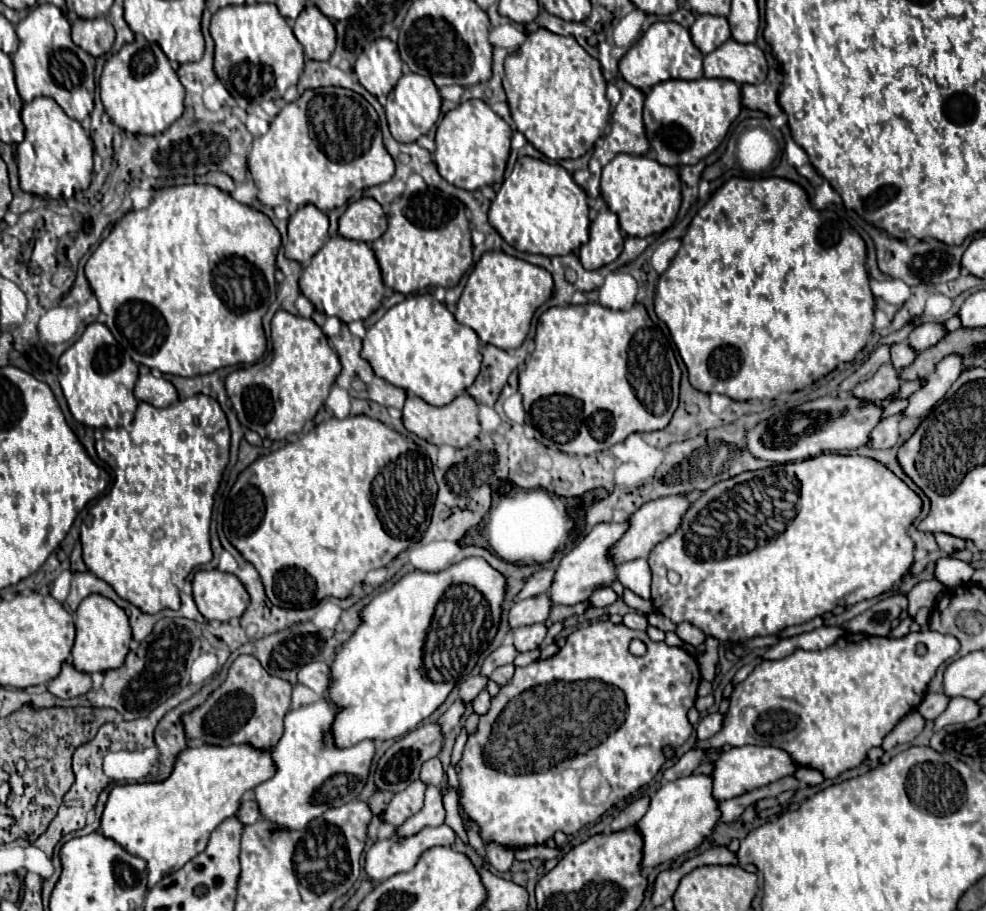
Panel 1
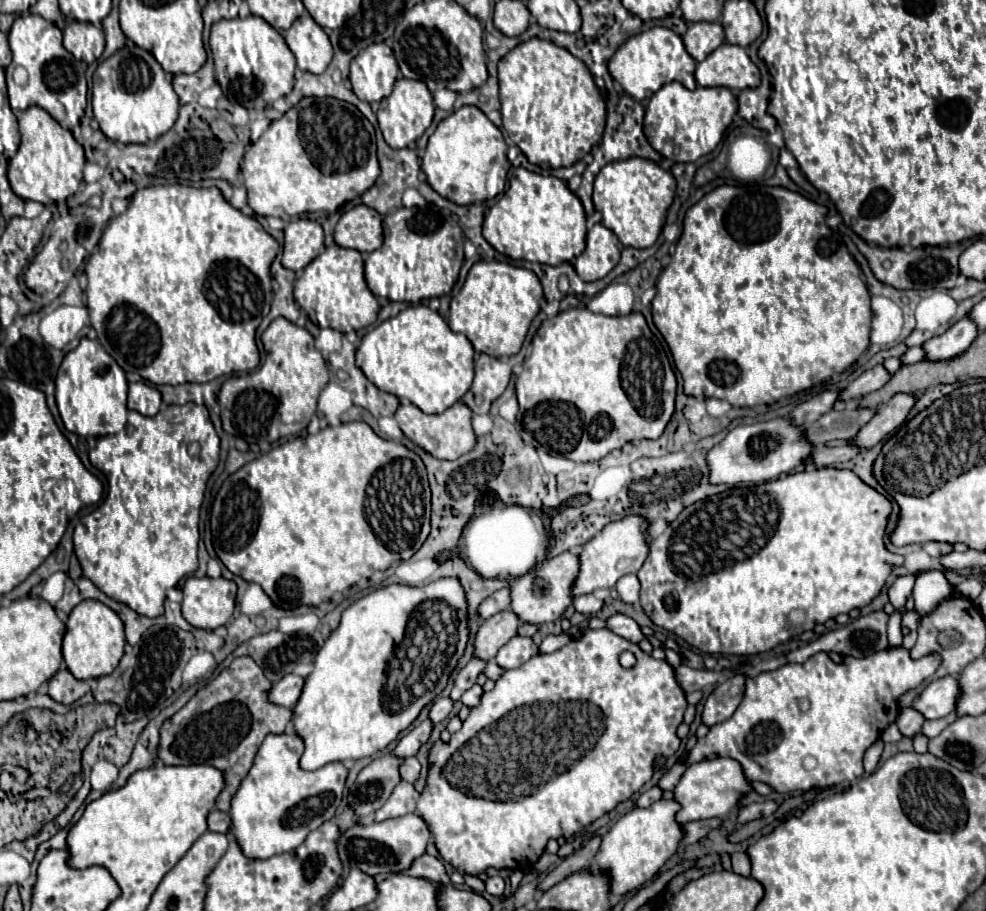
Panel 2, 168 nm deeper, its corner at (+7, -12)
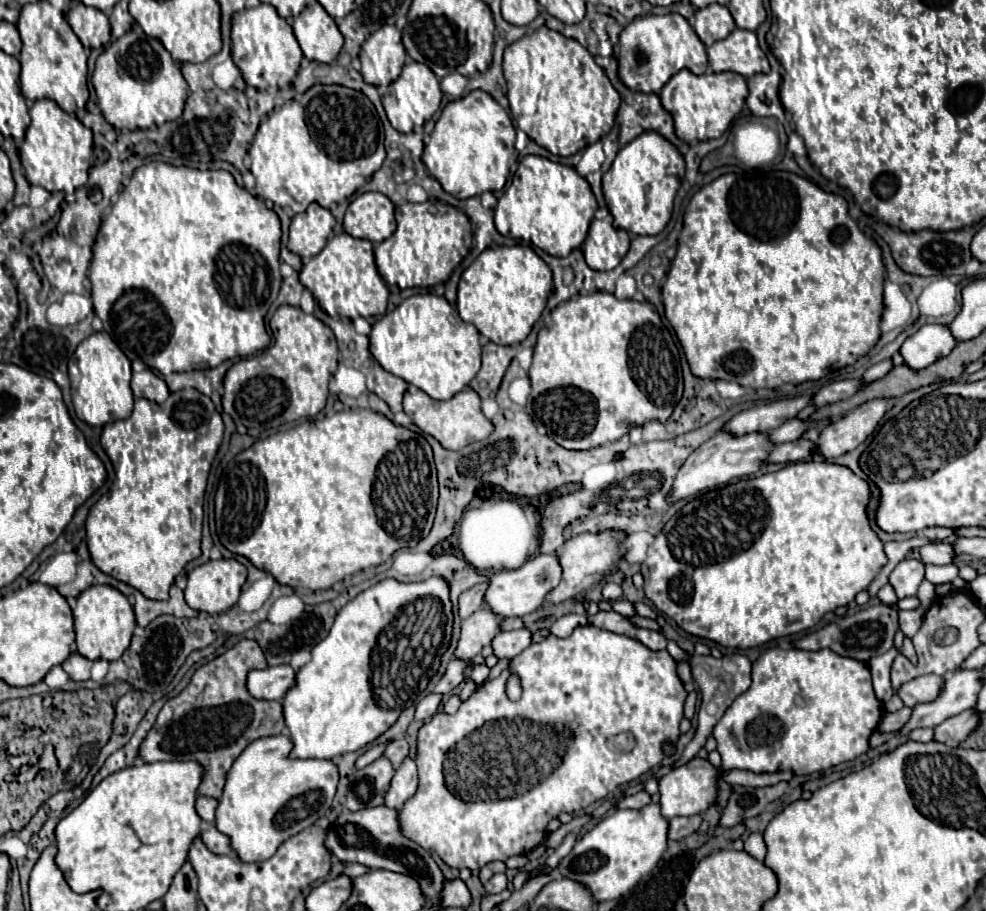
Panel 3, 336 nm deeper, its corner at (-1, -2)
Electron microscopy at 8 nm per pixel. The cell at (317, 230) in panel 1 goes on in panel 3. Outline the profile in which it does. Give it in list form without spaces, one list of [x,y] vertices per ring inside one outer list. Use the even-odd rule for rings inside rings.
[[[310,204],[306,212],[296,214],[290,224],[290,240],[288,250],[298,254],[300,258],[312,258],[316,256],[328,242],[332,228],[334,228],[334,216],[330,210]]]

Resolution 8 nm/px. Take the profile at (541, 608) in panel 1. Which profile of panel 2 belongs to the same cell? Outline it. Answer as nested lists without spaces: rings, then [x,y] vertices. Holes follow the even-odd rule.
[[[502,610],[484,620],[474,638],[474,656],[480,660],[492,660],[496,652],[516,636],[518,626],[520,620],[516,620],[516,616],[512,616],[508,610]]]

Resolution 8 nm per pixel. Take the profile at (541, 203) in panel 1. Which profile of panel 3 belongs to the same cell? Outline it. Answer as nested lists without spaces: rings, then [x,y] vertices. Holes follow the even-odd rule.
[[[542,156],[520,160],[510,188],[494,208],[494,224],[502,236],[532,242],[550,256],[568,256],[580,248],[598,204],[590,184],[572,168]]]

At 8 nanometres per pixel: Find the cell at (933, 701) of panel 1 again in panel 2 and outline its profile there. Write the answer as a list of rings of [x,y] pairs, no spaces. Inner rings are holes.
[[[902,708],[896,718],[896,724],[904,736],[912,736],[922,728],[924,716],[920,716],[914,708]]]

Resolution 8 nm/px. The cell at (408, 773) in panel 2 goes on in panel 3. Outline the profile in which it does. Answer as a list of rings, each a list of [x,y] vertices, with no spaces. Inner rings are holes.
[[[396,738],[396,740],[392,740],[384,756],[390,758],[390,762],[392,762],[394,766],[400,766],[400,762],[408,756],[408,742],[406,742],[404,738]]]

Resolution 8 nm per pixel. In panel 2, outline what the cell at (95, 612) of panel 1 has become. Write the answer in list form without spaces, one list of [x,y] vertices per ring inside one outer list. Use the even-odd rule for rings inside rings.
[[[84,600],[70,612],[66,622],[62,652],[64,652],[68,670],[78,680],[90,680],[90,678],[100,678],[110,674],[118,666],[124,654],[124,644],[126,644],[124,624],[118,618],[118,614],[110,610],[106,604],[98,600]]]

